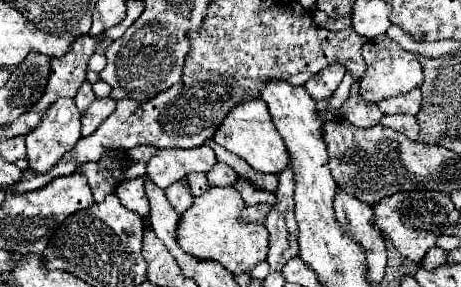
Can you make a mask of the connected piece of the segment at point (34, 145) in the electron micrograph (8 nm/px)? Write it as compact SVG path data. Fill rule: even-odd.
M59 98L49 110L47 114L43 116L41 124L25 136L27 140L27 162L29 162L29 170L33 172L49 172L65 152L69 152L77 140L81 138L81 132L79 132L79 118L81 118L81 112L77 110L75 102L71 98Z

